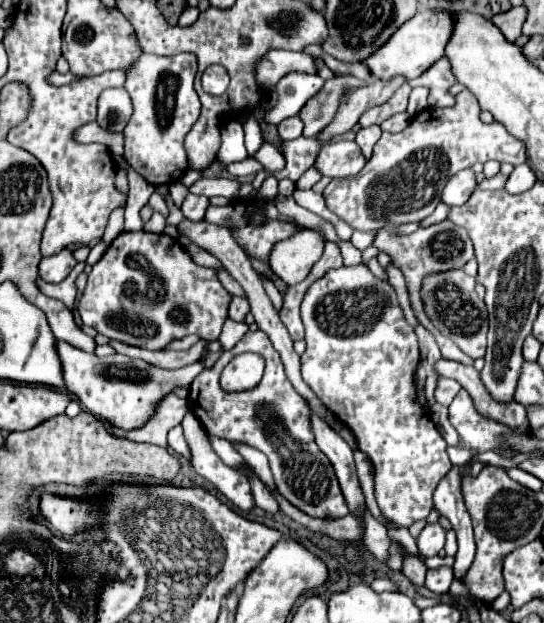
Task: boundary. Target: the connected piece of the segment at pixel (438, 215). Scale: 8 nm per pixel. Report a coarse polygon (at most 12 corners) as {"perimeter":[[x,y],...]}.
{"perimeter":[[440,203],[433,214],[423,219],[424,228],[440,223],[447,218],[449,206]]}

